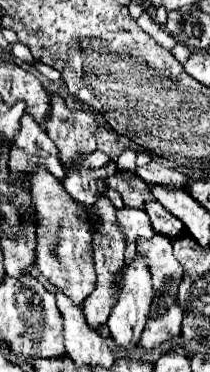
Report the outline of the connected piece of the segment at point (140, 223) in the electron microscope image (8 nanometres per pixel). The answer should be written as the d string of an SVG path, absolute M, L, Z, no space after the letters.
M121 209L117 211L119 225L123 233L127 235L127 249L125 249L125 265L133 263L135 253L137 253L137 241L139 239L151 239L155 235L153 227L149 227L149 217L145 211L139 209Z

